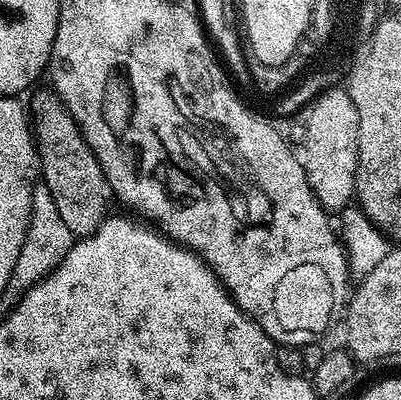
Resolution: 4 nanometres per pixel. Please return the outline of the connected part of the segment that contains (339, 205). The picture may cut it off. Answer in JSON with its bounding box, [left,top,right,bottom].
[304,85,358,213]

